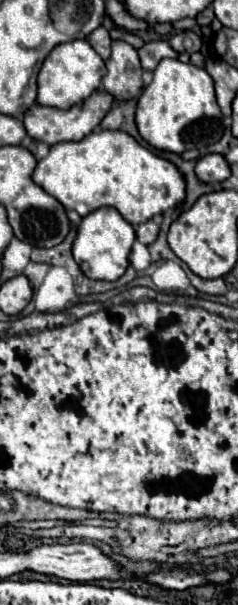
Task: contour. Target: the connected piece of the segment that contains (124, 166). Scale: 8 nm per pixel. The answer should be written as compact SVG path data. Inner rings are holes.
M94 130L80 142L60 142L50 148L50 154L42 158L34 170L34 182L52 194L66 210L76 210L80 216L90 214L102 206L116 208L132 226L144 224L156 214L170 208L178 208L186 200L186 180L184 174L170 162L156 156L152 150L136 142L130 134L122 130Z

